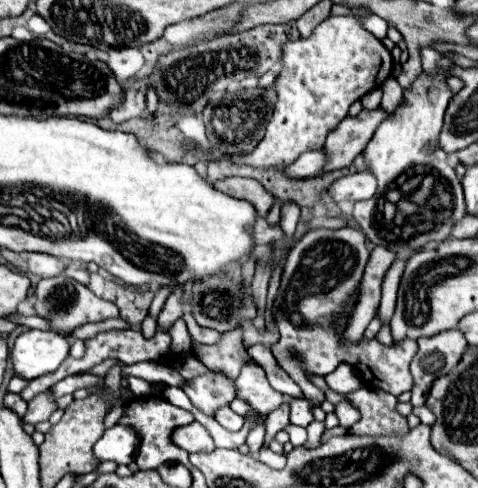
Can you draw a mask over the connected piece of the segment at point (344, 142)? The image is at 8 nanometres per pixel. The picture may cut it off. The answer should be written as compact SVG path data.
M376 108L376 110L362 110L356 118L346 116L346 118L338 124L338 128L336 128L334 132L330 132L330 136L328 136L326 144L324 144L324 152L326 152L328 162L326 162L326 166L322 168L322 172L320 172L318 176L326 174L326 172L340 170L340 168L348 168L348 166L354 162L354 158L366 148L368 140L372 138L374 130L378 128L378 124L380 124L384 118L388 118L388 114L386 114L384 110L380 110L380 108Z

